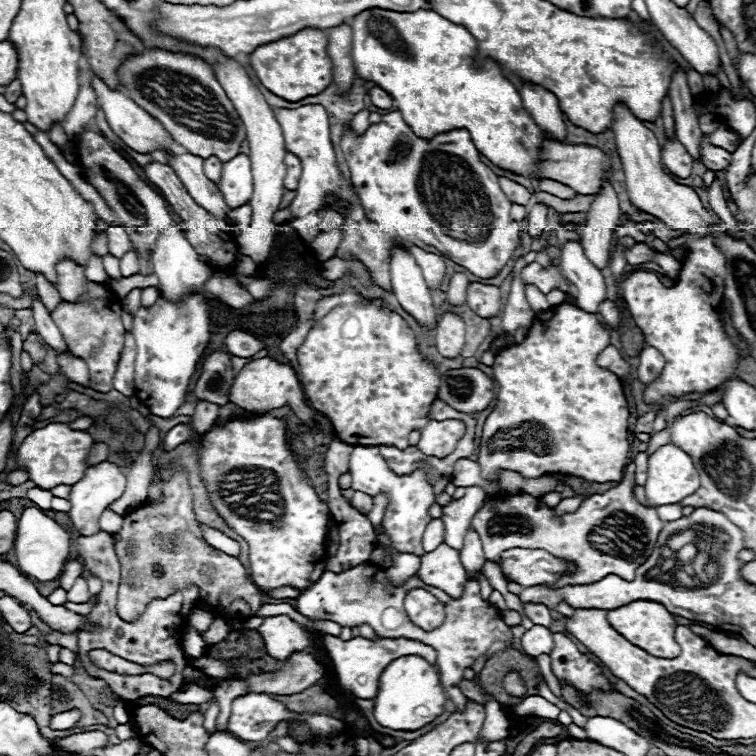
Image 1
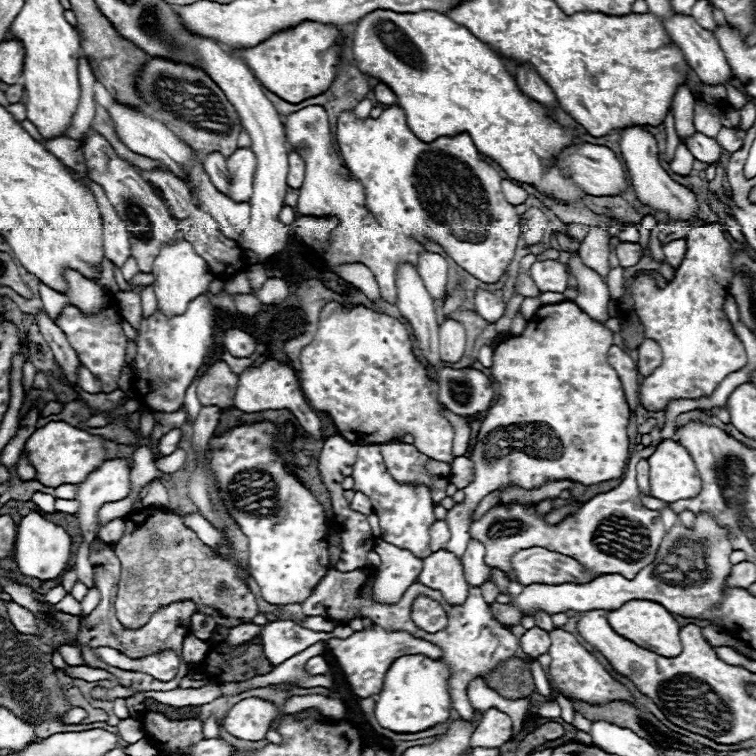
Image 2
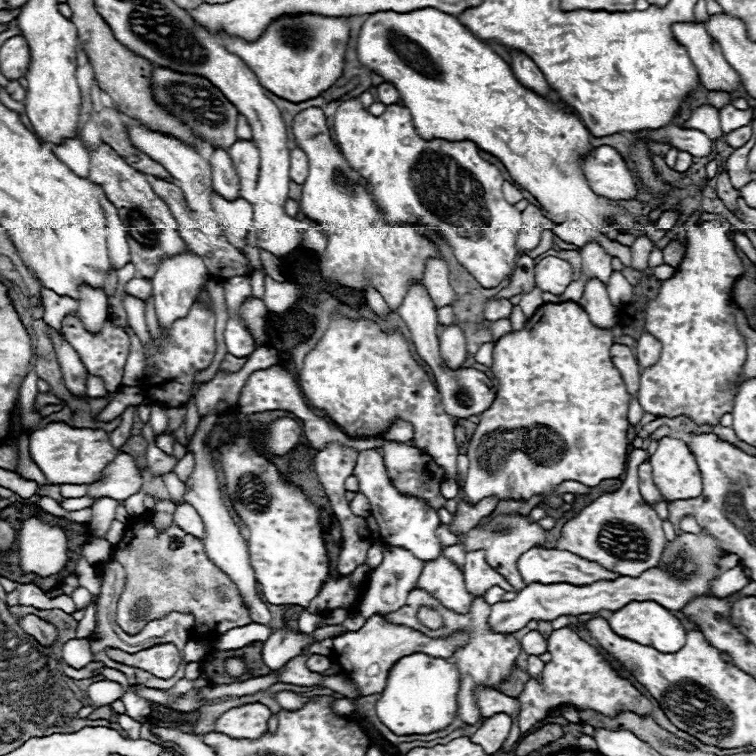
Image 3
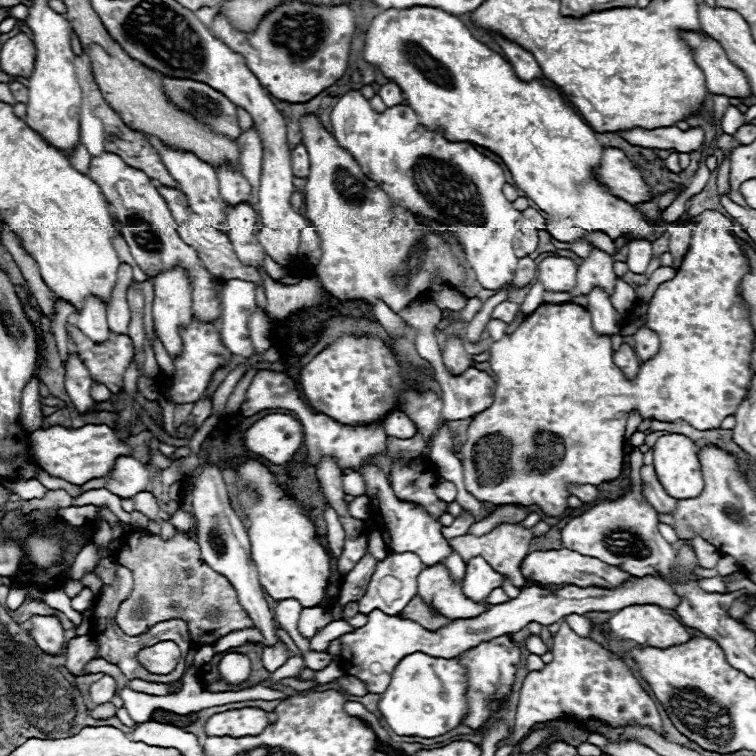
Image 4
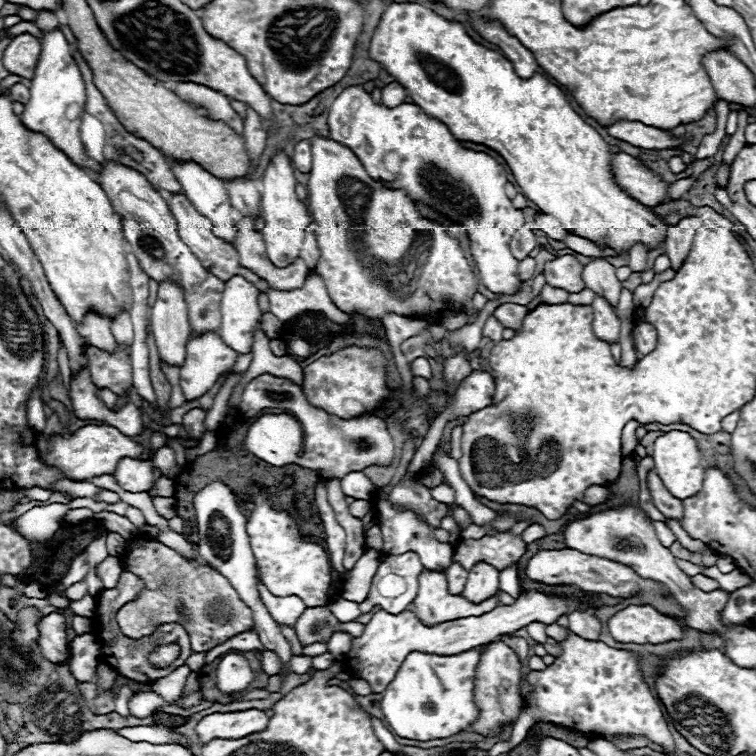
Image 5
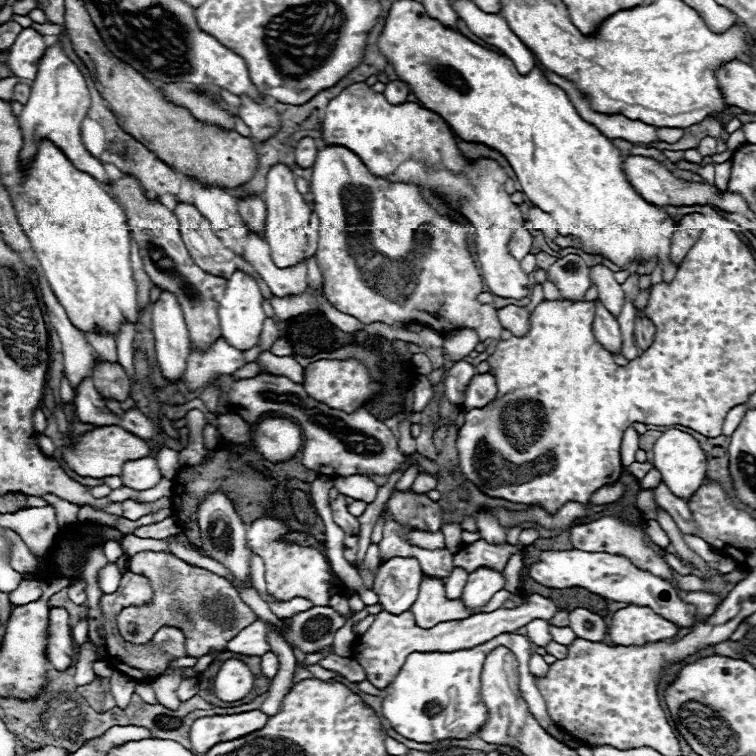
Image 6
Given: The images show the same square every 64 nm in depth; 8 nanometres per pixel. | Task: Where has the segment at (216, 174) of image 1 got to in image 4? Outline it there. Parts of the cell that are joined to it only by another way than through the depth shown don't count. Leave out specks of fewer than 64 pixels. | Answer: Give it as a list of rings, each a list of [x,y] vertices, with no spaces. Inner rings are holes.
[[[218,166],[216,168],[216,176],[218,176],[218,188],[220,188],[220,196],[228,202],[228,204],[238,204],[238,202],[248,202],[248,182],[244,180],[244,176],[230,168],[230,166]]]

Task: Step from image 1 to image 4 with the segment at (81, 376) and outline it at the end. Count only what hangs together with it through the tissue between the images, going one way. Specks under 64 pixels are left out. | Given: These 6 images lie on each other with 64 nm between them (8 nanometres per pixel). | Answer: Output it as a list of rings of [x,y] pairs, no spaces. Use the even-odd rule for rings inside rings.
[[[92,382],[92,388],[90,388],[90,394],[92,394],[92,398],[96,400],[96,402],[104,402],[104,400],[110,400],[110,396],[112,396],[112,392],[104,386],[104,384],[100,384],[100,382]]]

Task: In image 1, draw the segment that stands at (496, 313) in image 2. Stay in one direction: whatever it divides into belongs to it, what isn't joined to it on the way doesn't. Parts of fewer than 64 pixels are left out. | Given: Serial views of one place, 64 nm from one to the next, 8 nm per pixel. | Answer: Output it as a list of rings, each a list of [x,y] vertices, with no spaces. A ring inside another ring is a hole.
[[[470,282],[466,288],[466,304],[482,318],[490,318],[500,310],[500,288]]]

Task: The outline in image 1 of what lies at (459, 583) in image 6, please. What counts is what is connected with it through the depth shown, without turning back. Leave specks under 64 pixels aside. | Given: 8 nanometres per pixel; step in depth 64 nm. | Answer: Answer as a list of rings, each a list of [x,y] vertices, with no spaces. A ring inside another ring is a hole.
[[[560,304],[554,306],[550,310],[544,310],[542,314],[536,314],[536,320],[532,322],[532,328],[528,330],[528,336],[522,344],[510,346],[506,350],[502,350],[496,360],[494,360],[494,380],[498,384],[498,394],[496,394],[496,406],[492,410],[492,414],[486,418],[484,422],[484,430],[482,430],[482,440],[480,440],[480,450],[478,450],[478,464],[482,470],[482,478],[486,480],[498,480],[498,470],[514,470],[520,472],[526,478],[538,478],[544,474],[570,474],[570,476],[580,476],[584,480],[590,482],[618,482],[622,478],[624,466],[630,462],[630,450],[622,450],[622,432],[626,434],[626,426],[628,426],[628,404],[624,400],[623,385],[620,378],[604,368],[596,366],[596,356],[610,345],[610,330],[602,326],[595,314],[590,314],[570,306],[570,304]],[[468,486],[466,496],[458,500],[450,500],[450,504],[442,506],[440,520],[444,522],[444,540],[448,546],[460,550],[464,544],[464,534],[470,528],[474,514],[484,502],[486,494],[478,486]]]

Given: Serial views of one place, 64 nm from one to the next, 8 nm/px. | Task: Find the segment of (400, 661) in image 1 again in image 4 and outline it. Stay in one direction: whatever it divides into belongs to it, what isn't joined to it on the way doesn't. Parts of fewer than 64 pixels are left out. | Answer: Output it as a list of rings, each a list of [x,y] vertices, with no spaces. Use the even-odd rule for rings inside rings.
[[[422,652],[408,654],[396,664],[392,680],[378,702],[378,710],[398,736],[442,736],[466,716],[466,670],[452,658],[434,658]]]

